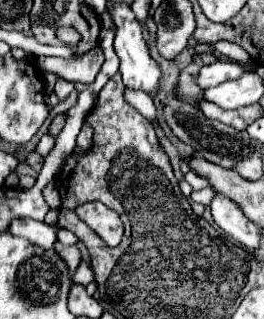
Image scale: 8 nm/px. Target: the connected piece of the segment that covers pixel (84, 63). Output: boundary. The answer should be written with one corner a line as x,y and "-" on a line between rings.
99,47
87,51
81,59
61,59
61,57
35,57
35,65
39,69
51,71
69,81
93,83
105,57

